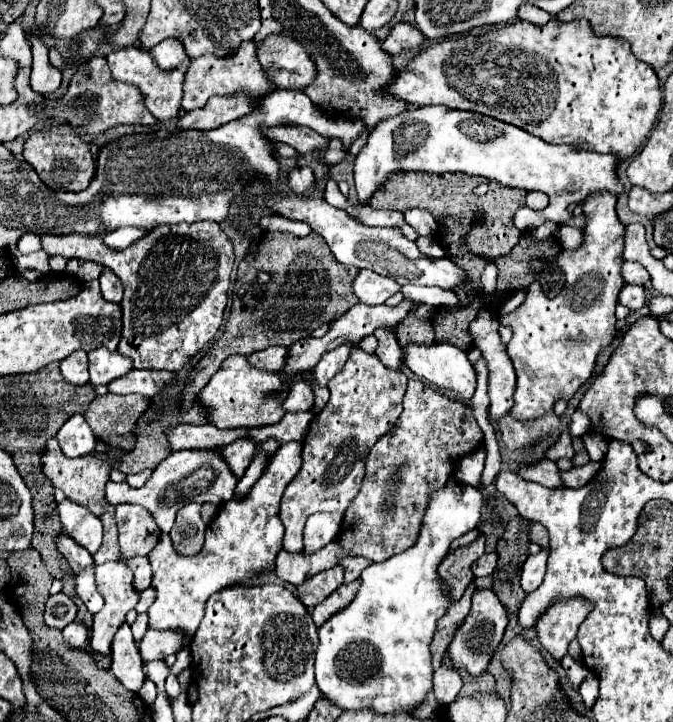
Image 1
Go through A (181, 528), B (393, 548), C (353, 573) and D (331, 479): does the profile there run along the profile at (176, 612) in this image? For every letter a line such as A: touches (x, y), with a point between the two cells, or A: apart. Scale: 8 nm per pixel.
A: touches (188, 555)
B: touches (275, 558)
C: apart
D: touches (282, 495)

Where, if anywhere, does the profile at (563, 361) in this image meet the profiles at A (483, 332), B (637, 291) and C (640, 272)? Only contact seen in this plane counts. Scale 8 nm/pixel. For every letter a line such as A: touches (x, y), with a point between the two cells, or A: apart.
A: touches (515, 375)
B: touches (619, 292)
C: touches (620, 273)

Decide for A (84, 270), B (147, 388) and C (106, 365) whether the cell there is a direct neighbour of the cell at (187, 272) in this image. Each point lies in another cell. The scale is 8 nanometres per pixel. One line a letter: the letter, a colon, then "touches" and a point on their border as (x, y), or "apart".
A: touches (93, 262)
B: touches (153, 369)
C: touches (126, 356)

